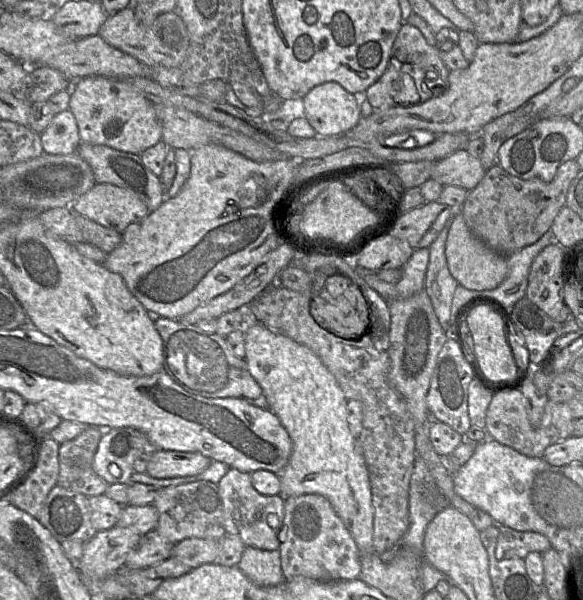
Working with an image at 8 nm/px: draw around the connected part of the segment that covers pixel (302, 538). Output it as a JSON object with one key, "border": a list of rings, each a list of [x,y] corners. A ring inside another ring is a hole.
{"border":[[[304,494],[285,499],[282,540],[278,551],[285,580],[304,576],[317,581],[341,581],[357,579],[360,576],[361,553],[330,502],[319,494]]]}

